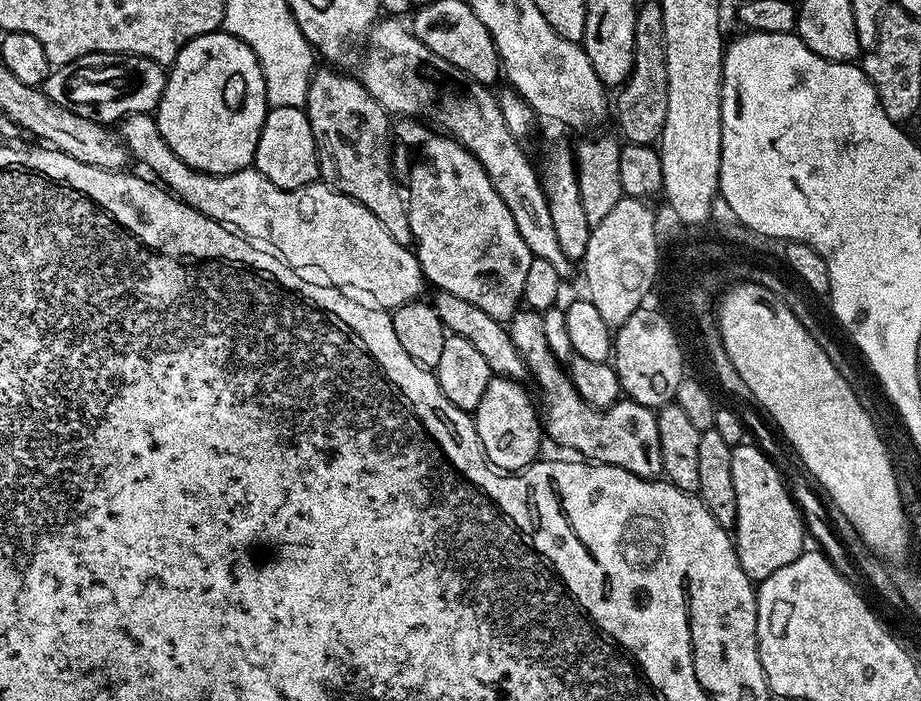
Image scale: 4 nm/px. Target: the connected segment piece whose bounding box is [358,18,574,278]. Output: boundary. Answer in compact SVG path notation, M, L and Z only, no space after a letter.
M396 18L384 19L373 24L362 48L364 61L360 64L358 79L364 89L393 117L415 118L470 150L474 158L478 158L482 170L486 170L494 190L498 190L498 198L506 202L506 210L510 210L514 226L518 226L518 234L522 234L533 256L546 258L561 278L568 278L574 261L566 258L558 243L537 165L535 168L528 161L520 145L523 143L512 133L510 126L506 126L497 93L492 93L489 85L479 84L458 70L458 66L450 66L446 58L438 58L430 46L414 35L407 23L399 24Z

